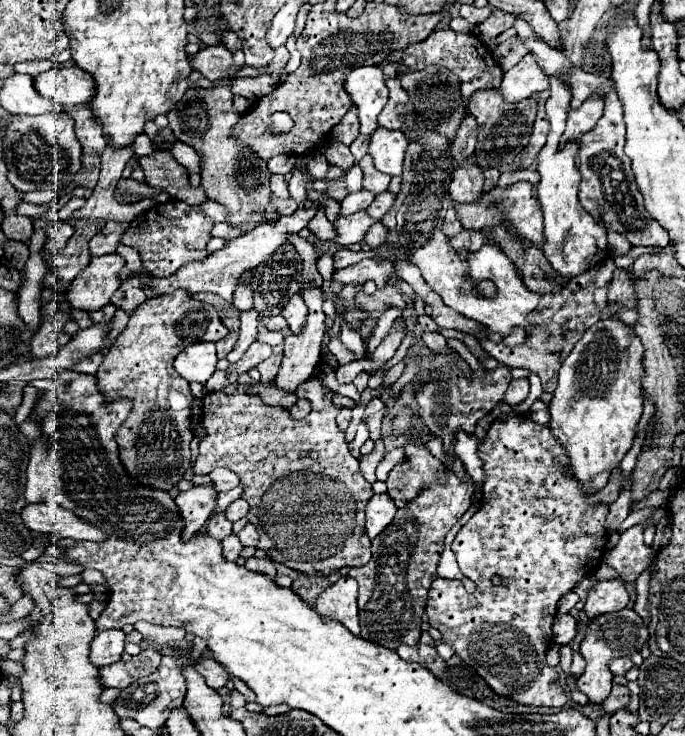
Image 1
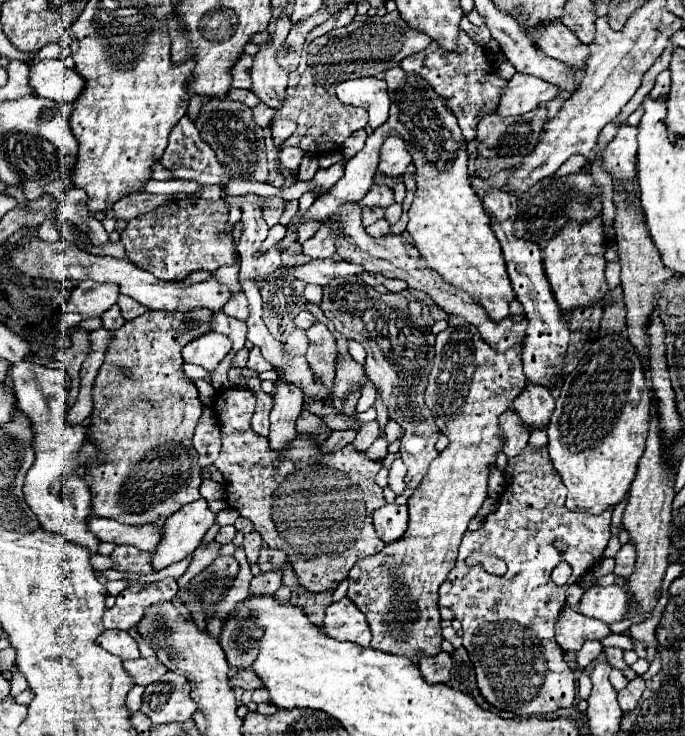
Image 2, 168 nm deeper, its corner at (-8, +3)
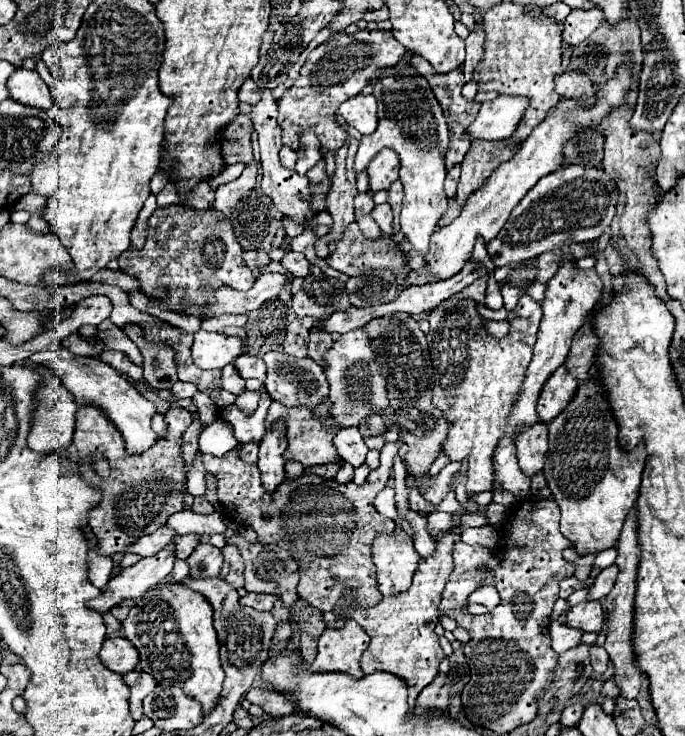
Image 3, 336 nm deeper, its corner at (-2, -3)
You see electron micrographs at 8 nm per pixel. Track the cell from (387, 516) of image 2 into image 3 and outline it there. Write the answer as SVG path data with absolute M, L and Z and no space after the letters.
M393 530L389 534L379 532L373 540L373 564L377 566L379 592L391 596L407 590L419 558L405 530Z

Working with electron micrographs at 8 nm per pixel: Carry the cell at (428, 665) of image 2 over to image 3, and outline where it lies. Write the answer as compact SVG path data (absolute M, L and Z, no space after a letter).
M437 674L435 680L431 684L427 684L427 688L417 696L415 702L415 712L421 714L427 708L435 708L435 710L447 710L449 706L449 680L447 674Z

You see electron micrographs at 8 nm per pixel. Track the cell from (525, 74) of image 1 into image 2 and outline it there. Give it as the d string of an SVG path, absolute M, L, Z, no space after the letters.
M515 74L505 90L501 90L501 100L497 106L497 114L507 116L519 116L535 110L543 102L553 100L559 94L557 86L551 86L549 82L543 82L541 78L529 76L529 74Z

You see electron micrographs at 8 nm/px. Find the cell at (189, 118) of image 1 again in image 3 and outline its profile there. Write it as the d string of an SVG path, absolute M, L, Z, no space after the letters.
M239 114L233 122L229 122L221 134L221 156L225 166L231 164L249 164L253 162L253 148L251 148L251 132L253 124L251 118Z

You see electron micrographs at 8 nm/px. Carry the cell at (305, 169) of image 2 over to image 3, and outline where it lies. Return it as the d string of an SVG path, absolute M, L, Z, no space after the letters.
M305 132L301 136L301 152L299 152L299 158L297 158L297 164L295 164L295 172L305 176L305 172L309 168L313 168L319 160L321 160L321 152L319 152L319 144L317 144L317 136L313 132Z

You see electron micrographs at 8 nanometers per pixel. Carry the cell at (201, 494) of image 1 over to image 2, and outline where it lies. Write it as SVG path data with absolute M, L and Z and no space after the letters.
M203 498L181 506L171 518L165 520L163 538L149 558L155 570L163 570L195 552L205 532L215 524L217 514L207 508Z

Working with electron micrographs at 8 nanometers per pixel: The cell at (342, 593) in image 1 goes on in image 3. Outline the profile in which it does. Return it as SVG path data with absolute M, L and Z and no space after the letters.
M345 618L339 628L327 626L319 636L317 658L311 664L317 672L343 670L351 676L363 676L361 672L361 654L369 646L369 636L365 630L355 624L355 620Z

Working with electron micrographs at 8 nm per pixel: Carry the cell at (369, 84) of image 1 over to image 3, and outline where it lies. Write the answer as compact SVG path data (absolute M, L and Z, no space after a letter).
M357 94L341 102L337 114L343 116L347 124L357 128L361 134L371 134L377 128L377 100L373 94Z

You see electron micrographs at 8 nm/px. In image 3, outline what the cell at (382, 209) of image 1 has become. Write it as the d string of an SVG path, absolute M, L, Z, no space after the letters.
M359 194L357 198L355 198L355 216L357 218L361 218L361 216L367 216L371 210L373 210L373 198L371 198L371 194Z

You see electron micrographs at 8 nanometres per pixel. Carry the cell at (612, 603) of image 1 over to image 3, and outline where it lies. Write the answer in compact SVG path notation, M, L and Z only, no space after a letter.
M585 600L567 612L567 624L581 628L583 632L601 632L605 624L605 612L599 600Z

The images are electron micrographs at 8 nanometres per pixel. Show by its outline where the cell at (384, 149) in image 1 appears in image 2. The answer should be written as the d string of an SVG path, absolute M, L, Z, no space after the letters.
M391 136L383 142L381 162L377 166L377 172L383 176L389 176L389 178L397 178L397 176L405 174L409 162L411 162L411 154L407 152L405 142L401 138Z

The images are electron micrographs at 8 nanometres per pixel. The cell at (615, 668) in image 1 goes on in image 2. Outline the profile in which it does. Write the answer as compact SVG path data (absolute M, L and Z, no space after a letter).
M603 648L603 654L607 658L607 662L619 670L625 670L627 664L623 660L623 650L621 648Z

